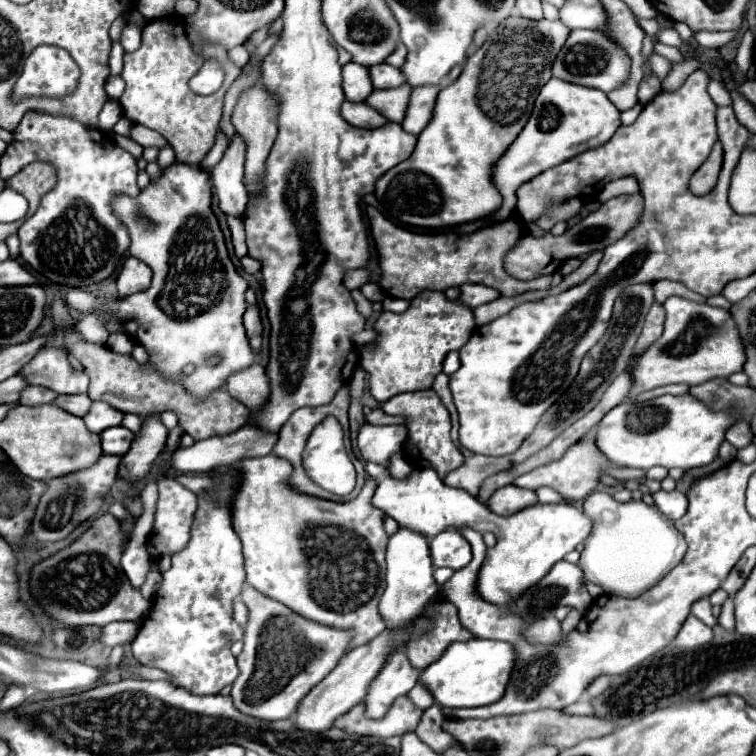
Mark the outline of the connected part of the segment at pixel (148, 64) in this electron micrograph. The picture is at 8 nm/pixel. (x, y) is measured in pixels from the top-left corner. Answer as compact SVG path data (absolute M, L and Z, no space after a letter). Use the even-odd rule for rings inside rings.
M174 16L169 19L157 19L157 21L151 21L145 29L143 29L143 43L141 47L129 55L124 55L123 71L121 73L122 79L125 81L125 92L122 94L119 102L123 109L123 114L134 124L147 125L151 129L155 129L157 133L165 135L165 139L173 145L175 149L175 157L177 161L181 163L201 163L203 157L207 155L207 151L213 147L215 143L215 133L217 133L217 127L219 127L219 121L221 121L221 109L223 109L223 95L225 91L231 87L231 83L237 79L237 75L241 73L239 67L235 67L229 59L227 59L227 51L221 49L221 47L207 47L201 55L195 55L191 51L191 45L189 45L189 39L187 39L186 22L183 17ZM205 59L217 59L223 67L223 73L225 73L225 81L221 85L219 91L203 97L203 95L195 95L193 91L189 91L187 87L187 81L189 77L193 77L201 65L205 63Z

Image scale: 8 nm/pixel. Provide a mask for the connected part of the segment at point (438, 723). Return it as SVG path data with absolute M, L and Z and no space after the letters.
M433 705L431 709L425 711L425 715L421 717L421 723L417 725L417 731L415 731L417 737L437 753L441 753L443 747L447 749L453 743L453 737L447 731L443 731L443 721L445 721L445 715L443 715L441 707Z

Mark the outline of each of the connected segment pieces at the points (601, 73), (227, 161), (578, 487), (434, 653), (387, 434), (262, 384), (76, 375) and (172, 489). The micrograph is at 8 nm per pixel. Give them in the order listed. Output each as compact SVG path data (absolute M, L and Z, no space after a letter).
M587 29L571 31L567 43L563 45L561 53L553 63L553 77L559 77L575 85L601 89L605 93L621 87L629 79L629 71L631 59L625 55L625 51L621 51L621 47L603 31L587 31Z
M233 135L223 159L211 169L213 187L219 199L219 209L225 215L243 215L247 203L247 189L243 185L245 147L241 147L241 135Z
M587 437L583 441L577 441L573 447L569 447L569 451L563 455L563 459L537 467L537 469L517 477L513 481L513 485L533 489L533 491L539 487L551 487L557 493L561 493L561 497L567 501L581 501L597 489L597 485L601 483L601 477L607 475L607 469L619 469L619 467L613 465L609 459L605 459L605 455L601 455L601 449L597 449L593 437Z
M439 601L429 617L417 621L417 631L413 631L407 643L407 657L421 671L437 661L453 641L469 641L471 637L459 621L457 607L449 601Z
M365 421L359 427L357 441L363 459L389 465L389 457L403 449L407 441L407 429L401 425L371 425Z
M251 365L247 369L235 371L229 375L223 387L251 411L257 411L257 407L261 407L269 395L267 375L261 365Z
M49 343L43 345L17 375L21 375L27 385L41 385L65 395L87 393L89 385L89 377L71 367L67 351Z
M161 479L159 481L159 501L157 501L157 513L153 523L153 533L149 539L149 553L151 559L161 559L165 553L177 553L185 547L189 541L189 527L193 523L193 513L197 509L197 495L193 495L189 489L181 487L175 479Z

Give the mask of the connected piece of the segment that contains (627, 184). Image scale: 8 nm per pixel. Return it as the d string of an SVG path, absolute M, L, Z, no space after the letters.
M627 175L627 177L619 177L619 179L613 179L611 183L607 183L600 193L601 204L605 203L607 199L611 197L617 197L617 195L631 195L631 193L637 193L639 191L639 185L637 185L637 179Z

